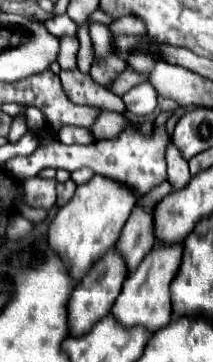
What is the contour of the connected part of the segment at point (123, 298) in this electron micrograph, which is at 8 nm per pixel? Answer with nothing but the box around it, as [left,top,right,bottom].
[112,243,182,333]

